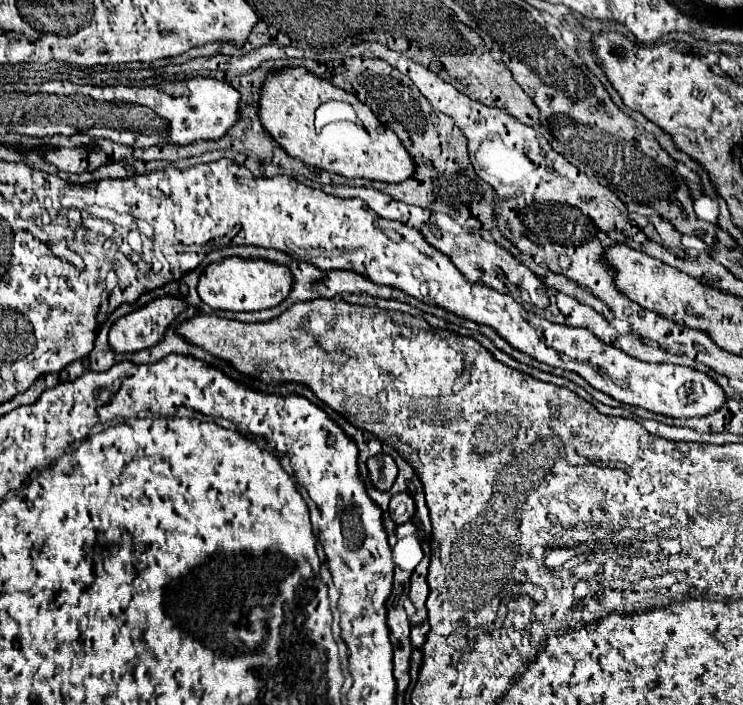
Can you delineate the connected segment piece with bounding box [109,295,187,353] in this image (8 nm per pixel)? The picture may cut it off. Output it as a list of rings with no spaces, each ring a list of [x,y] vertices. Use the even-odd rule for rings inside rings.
[[[163,295],[163,297],[157,297],[153,301],[149,301],[145,307],[141,309],[135,309],[131,311],[129,315],[123,315],[119,317],[111,331],[109,331],[109,345],[113,347],[115,353],[135,353],[135,351],[141,351],[141,349],[149,349],[153,345],[157,345],[163,337],[165,337],[165,331],[169,329],[169,325],[187,309],[187,301],[181,299],[181,297],[175,297],[175,295]]]

